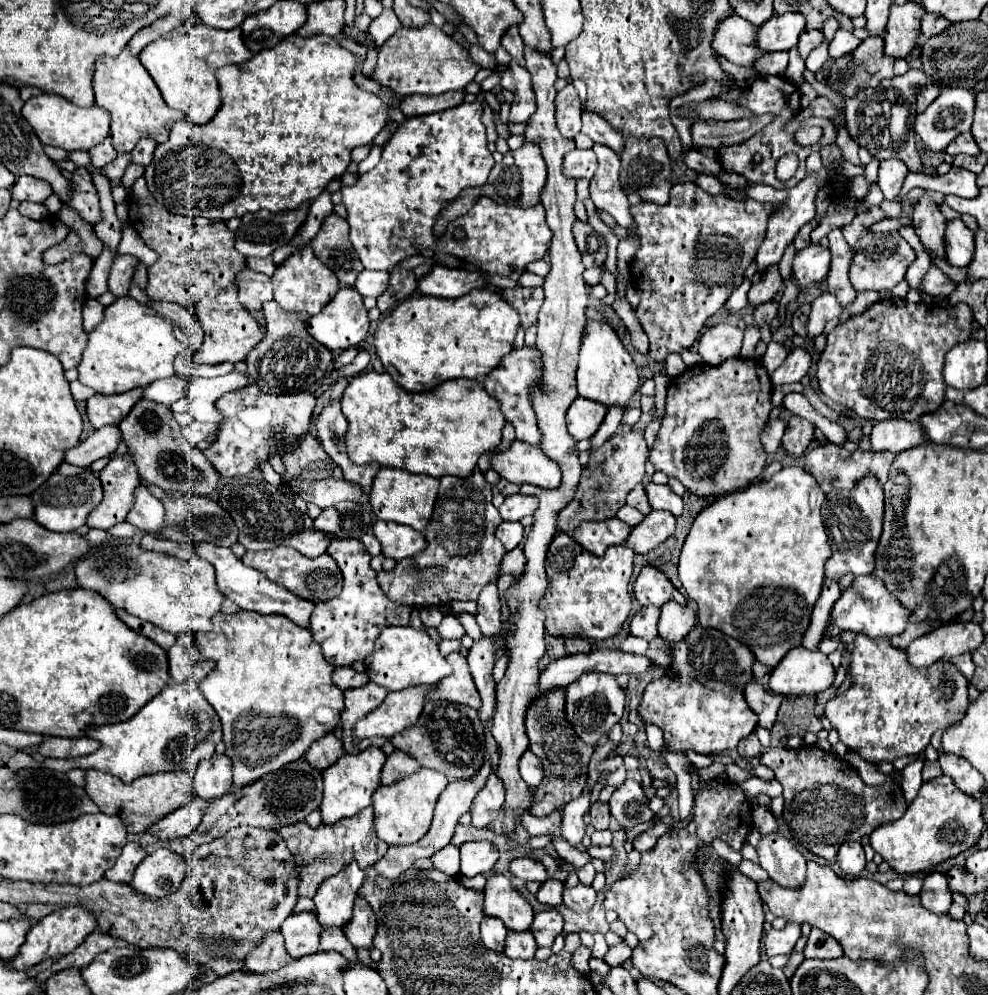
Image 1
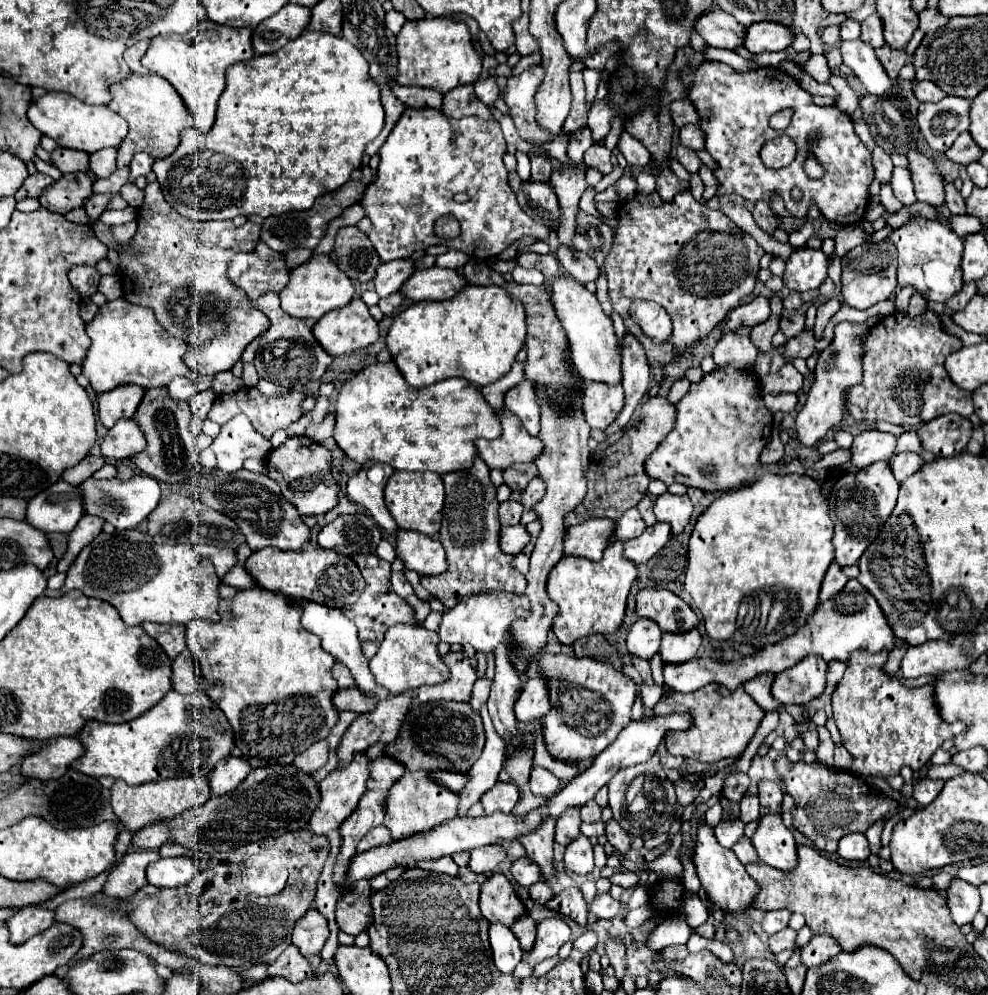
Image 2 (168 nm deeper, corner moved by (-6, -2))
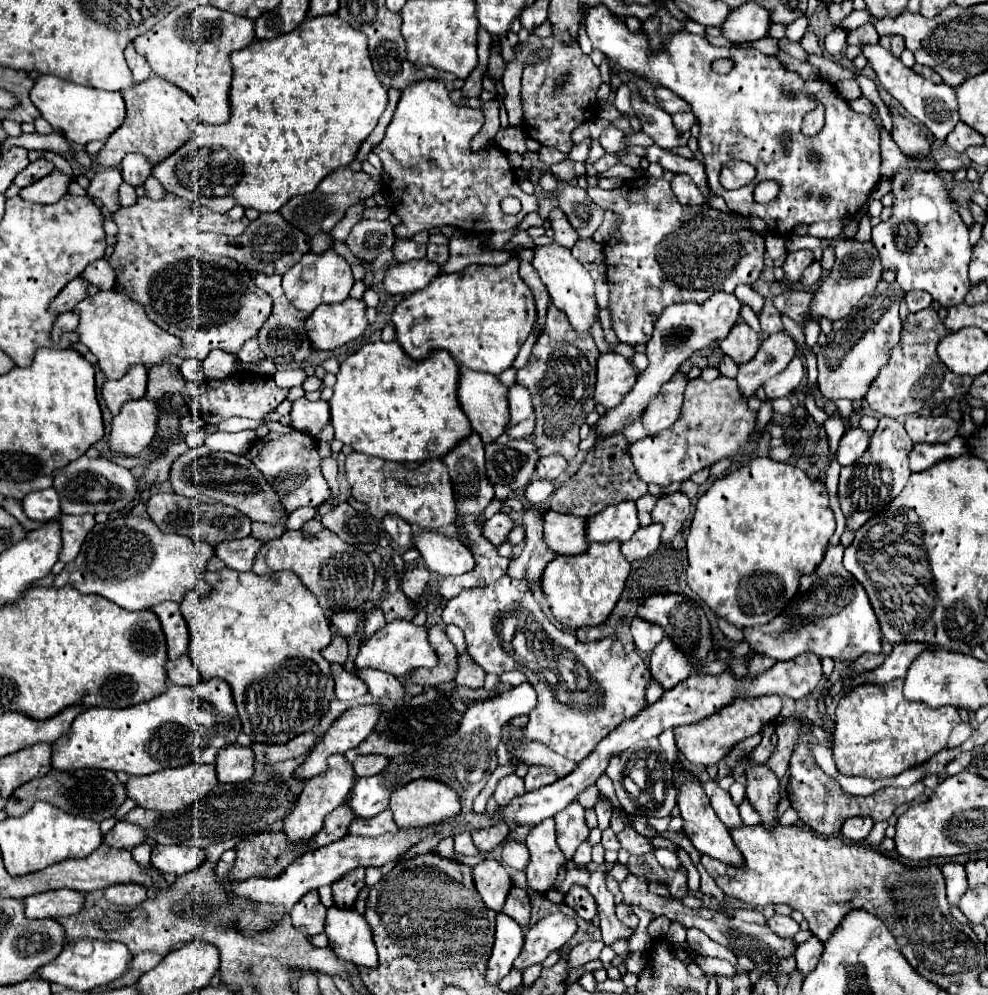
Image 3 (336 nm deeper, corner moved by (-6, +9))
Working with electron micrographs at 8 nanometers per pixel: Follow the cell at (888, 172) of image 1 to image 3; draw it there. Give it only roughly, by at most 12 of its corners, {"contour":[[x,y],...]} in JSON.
{"contour":[[935,170],[891,176],[873,228],[905,292],[963,304],[969,228]]}

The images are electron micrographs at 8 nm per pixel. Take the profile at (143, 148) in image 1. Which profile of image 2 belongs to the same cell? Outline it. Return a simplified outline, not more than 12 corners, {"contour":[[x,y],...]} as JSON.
{"contour":[[137,153],[129,163],[129,181],[147,175],[153,157]]}

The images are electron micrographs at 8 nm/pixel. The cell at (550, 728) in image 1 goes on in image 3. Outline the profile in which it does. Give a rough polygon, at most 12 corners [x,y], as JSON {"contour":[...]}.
{"contour":[[577,802],[555,816],[557,844],[571,860],[589,836]]}

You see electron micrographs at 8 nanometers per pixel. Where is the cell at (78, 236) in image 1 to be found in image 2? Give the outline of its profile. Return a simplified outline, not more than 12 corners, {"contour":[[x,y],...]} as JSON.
{"contour":[[97,267],[69,269],[69,281],[83,297],[97,291],[103,275]]}

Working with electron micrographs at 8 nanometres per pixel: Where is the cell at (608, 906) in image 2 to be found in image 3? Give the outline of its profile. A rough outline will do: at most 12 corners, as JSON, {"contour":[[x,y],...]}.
{"contour":[[631,874],[621,884],[623,904],[699,928],[717,944],[759,966],[793,956],[759,910],[687,908],[673,896],[649,892]]}

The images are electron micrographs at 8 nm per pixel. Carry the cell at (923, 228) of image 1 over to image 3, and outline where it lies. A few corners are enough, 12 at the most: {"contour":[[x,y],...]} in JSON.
{"contour":[[891,108],[891,136],[907,156],[931,152],[923,130]]}

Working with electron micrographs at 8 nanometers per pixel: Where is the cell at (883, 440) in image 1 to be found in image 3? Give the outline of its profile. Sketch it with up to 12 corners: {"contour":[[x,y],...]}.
{"contour":[[851,428],[837,446],[837,462],[851,466],[869,446],[861,428]]}

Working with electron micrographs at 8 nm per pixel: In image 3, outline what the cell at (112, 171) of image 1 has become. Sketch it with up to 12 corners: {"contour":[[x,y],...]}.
{"contour":[[117,168],[101,170],[87,186],[87,196],[99,198],[117,212],[123,176]]}

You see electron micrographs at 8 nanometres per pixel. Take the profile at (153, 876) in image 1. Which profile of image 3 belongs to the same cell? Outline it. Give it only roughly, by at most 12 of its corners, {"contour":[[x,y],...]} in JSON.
{"contour":[[155,846],[151,866],[187,874],[205,862],[197,846]]}

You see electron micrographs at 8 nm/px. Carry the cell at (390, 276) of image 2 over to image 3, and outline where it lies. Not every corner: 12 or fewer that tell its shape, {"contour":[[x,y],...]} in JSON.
{"contour":[[397,240],[395,262],[425,258],[427,246]]}

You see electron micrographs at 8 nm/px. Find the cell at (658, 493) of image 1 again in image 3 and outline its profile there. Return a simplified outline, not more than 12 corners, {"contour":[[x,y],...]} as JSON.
{"contour":[[683,492],[657,500],[651,516],[663,544],[677,536],[691,502]]}

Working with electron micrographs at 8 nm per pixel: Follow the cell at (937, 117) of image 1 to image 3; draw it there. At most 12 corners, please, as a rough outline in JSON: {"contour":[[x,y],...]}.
{"contour":[[863,46],[881,86],[937,140],[955,128],[957,96]]}

